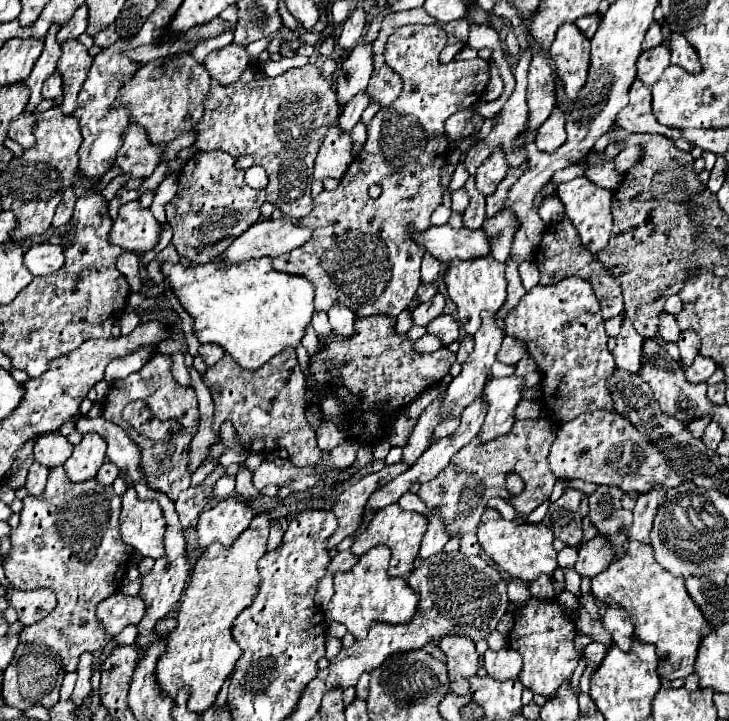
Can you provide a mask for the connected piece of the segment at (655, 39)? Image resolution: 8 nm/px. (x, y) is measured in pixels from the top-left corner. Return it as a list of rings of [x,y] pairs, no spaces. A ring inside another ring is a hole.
[[[653,22],[645,34],[645,40],[643,40],[643,50],[651,50],[655,46],[659,46],[663,42],[663,36],[661,36],[661,28],[657,22]]]

